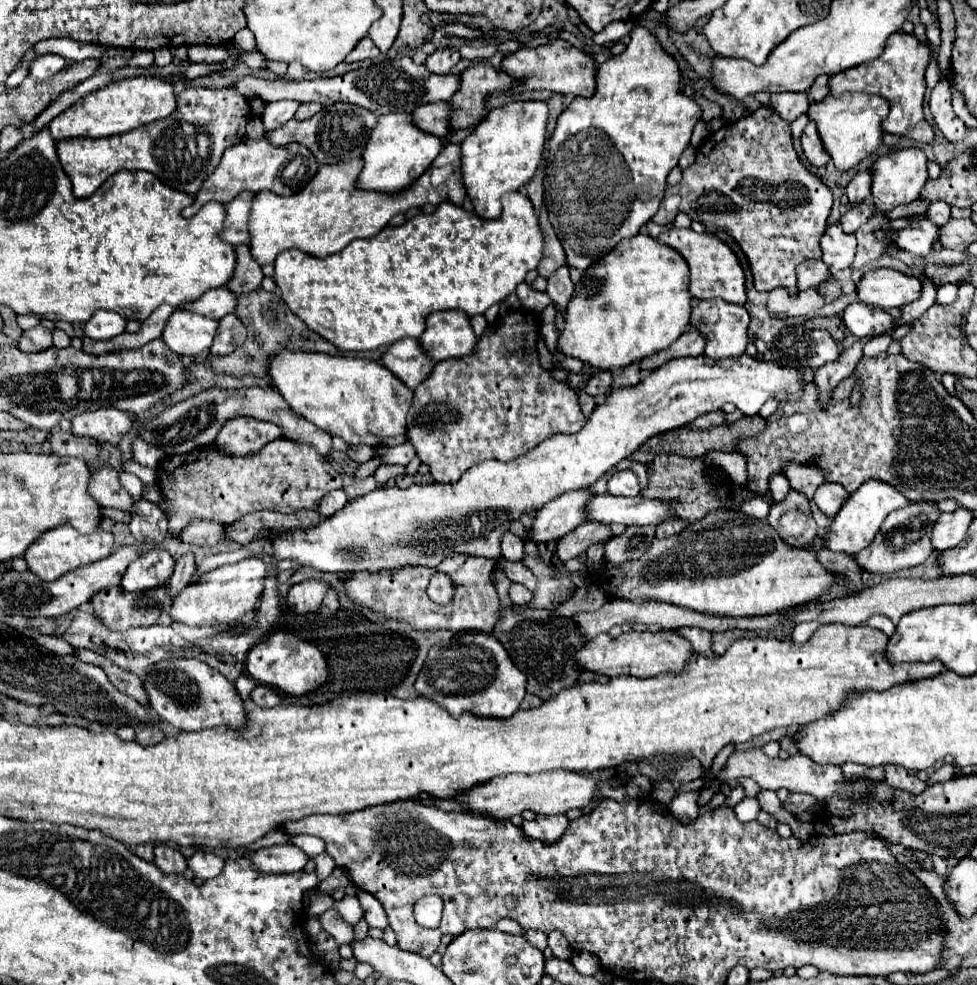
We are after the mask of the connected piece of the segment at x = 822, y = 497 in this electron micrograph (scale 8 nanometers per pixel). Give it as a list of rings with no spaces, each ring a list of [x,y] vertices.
[[[823,483],[813,499],[817,503],[817,507],[827,515],[827,517],[835,517],[837,511],[843,507],[843,503],[847,501],[849,497],[849,491],[845,491],[845,487],[837,485],[837,483]]]

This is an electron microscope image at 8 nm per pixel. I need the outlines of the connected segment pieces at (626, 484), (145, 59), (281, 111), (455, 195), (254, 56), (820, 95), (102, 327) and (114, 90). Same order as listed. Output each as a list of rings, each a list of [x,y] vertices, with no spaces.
[[[631,469],[619,471],[609,479],[609,493],[611,495],[621,495],[621,497],[635,497],[639,495],[641,487],[639,487],[639,477],[637,473],[633,473]]]
[[[137,49],[133,58],[129,59],[127,66],[129,67],[148,67],[154,63],[154,54],[151,50]]]
[[[277,101],[277,103],[267,103],[265,111],[261,115],[263,125],[265,125],[265,137],[269,131],[285,125],[289,119],[293,119],[299,103],[297,101]]]
[[[447,143],[439,153],[439,167],[453,165],[455,171],[445,183],[437,187],[431,185],[429,171],[425,171],[413,185],[409,185],[409,189],[393,195],[357,189],[357,175],[361,175],[361,165],[363,159],[353,159],[349,163],[337,165],[321,165],[309,185],[293,197],[279,197],[269,191],[257,193],[249,217],[249,247],[253,259],[259,265],[269,265],[285,249],[301,249],[315,257],[327,257],[329,253],[345,249],[347,243],[353,239],[377,235],[395,215],[405,213],[411,207],[427,203],[437,205],[445,199],[453,201],[455,205],[461,205],[465,199],[465,187],[461,183],[461,147],[455,143]]]
[[[249,51],[249,55],[241,55],[241,61],[243,61],[247,67],[251,67],[251,69],[261,69],[261,67],[265,67],[265,59],[263,59],[263,55],[261,55],[259,51]]]
[[[819,75],[815,81],[813,81],[813,85],[809,87],[809,97],[813,99],[813,101],[819,101],[819,99],[825,99],[827,95],[829,95],[829,87],[827,87],[827,81],[829,81],[829,75]]]
[[[97,311],[93,315],[93,319],[89,319],[83,325],[83,333],[89,339],[97,339],[97,341],[105,341],[111,337],[117,337],[125,331],[125,319],[113,311]]]
[[[135,77],[135,79],[123,79],[117,81],[105,89],[99,89],[73,107],[69,111],[63,111],[49,123],[49,131],[55,141],[71,139],[71,137],[113,137],[127,131],[133,131],[137,127],[143,127],[147,123],[153,123],[157,119],[165,119],[175,111],[175,87],[157,77]]]

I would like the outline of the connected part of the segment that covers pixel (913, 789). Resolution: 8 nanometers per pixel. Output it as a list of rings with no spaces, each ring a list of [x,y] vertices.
[[[885,765],[885,781],[889,781],[893,789],[909,791],[913,795],[919,795],[927,785],[925,781],[919,781],[915,775],[909,775],[907,769],[899,765]]]

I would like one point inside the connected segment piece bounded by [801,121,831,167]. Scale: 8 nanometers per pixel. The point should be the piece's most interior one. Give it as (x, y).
(812, 147)

